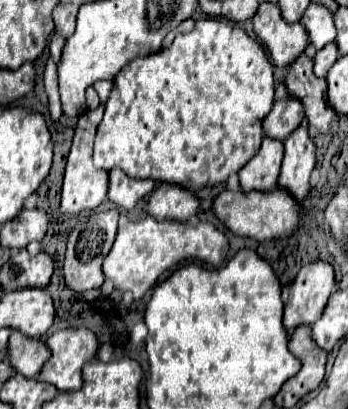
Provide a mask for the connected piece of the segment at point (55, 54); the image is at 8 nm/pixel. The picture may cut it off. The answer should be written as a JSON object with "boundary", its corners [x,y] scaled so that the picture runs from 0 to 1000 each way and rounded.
{"boundary":[[[155,83],[149,98],[144,98],[144,132],[149,132],[149,147],[155,152],[172,152],[172,132],[178,132],[178,112],[184,112],[190,93],[172,88],[172,83]]]}

